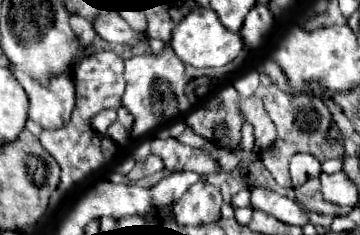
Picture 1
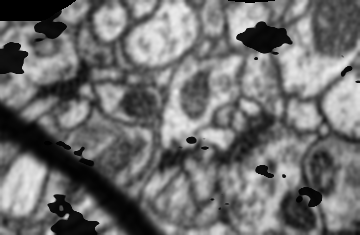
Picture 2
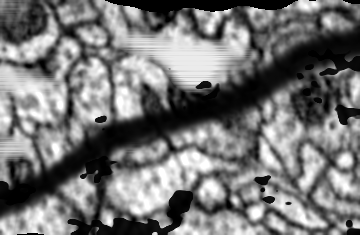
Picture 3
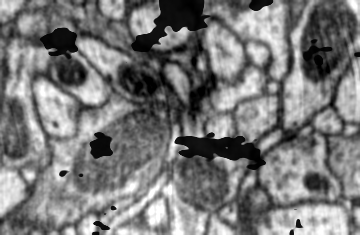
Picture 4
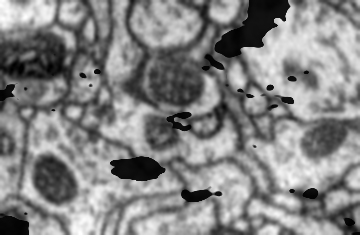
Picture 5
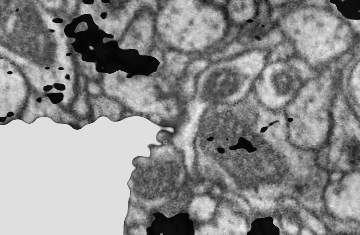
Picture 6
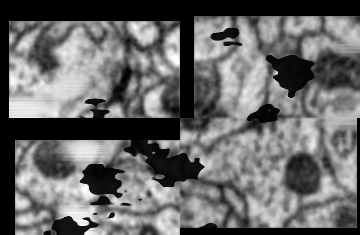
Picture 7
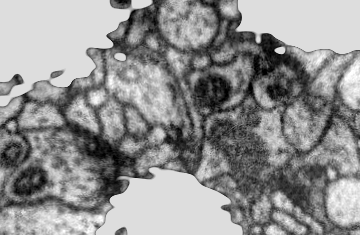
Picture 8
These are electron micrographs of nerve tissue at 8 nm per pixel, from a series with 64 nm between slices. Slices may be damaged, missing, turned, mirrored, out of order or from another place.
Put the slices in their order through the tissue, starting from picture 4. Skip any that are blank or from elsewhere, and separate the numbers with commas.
4, 6, 8, 2, 1, 3, 7, 5

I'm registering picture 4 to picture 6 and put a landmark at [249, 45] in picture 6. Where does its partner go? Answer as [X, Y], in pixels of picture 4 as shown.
[112, 44]

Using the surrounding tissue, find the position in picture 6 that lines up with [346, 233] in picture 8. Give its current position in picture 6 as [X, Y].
[343, 228]

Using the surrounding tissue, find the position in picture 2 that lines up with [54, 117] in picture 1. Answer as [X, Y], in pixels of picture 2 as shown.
[301, 116]

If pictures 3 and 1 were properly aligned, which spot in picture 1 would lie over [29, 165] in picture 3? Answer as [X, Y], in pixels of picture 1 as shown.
[41, 159]

